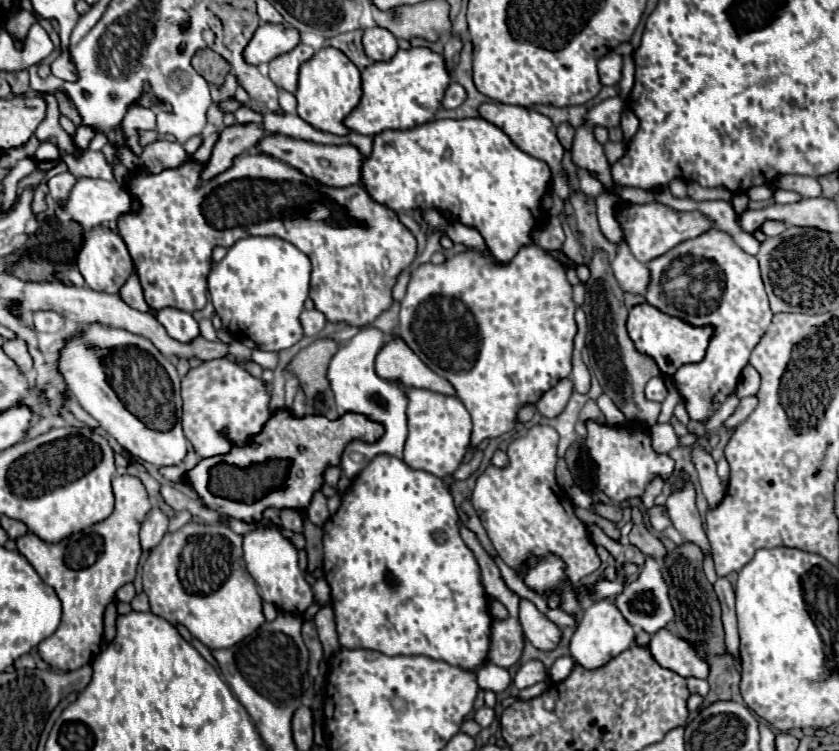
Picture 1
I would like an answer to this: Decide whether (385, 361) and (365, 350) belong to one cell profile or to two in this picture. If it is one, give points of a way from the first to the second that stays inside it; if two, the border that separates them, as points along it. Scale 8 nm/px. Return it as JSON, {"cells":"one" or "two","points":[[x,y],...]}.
{"cells":"two","points":[[388,337],[387,342],[378,350],[375,359],[375,371],[382,380],[397,382],[406,390]]}

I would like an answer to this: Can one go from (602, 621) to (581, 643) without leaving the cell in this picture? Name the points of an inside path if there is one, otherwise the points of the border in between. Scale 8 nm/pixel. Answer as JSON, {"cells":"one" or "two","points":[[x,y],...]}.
{"cells":"one","points":[[591,632]]}

